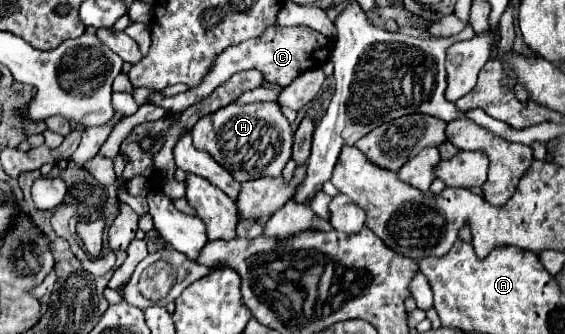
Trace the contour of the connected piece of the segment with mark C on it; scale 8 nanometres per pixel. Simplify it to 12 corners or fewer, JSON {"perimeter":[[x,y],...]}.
{"perimeter":[[308,26],[274,28],[226,48],[198,88],[148,102],[170,114],[242,70],[284,88],[322,66],[332,42]]}

